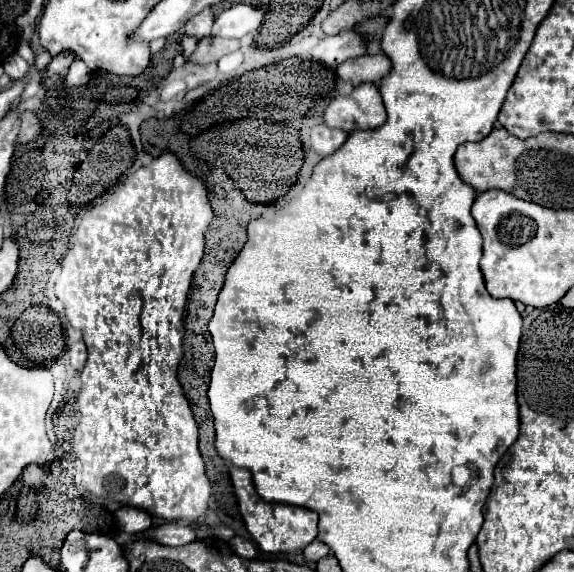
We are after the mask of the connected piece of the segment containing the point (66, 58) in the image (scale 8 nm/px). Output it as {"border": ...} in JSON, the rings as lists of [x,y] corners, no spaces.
{"border":[[[69,50],[57,54],[57,56],[49,62],[49,66],[47,66],[47,74],[49,74],[49,76],[53,76],[53,74],[65,74],[67,68],[69,68],[69,64],[71,64],[73,60],[75,60],[75,54],[71,54]]]}

